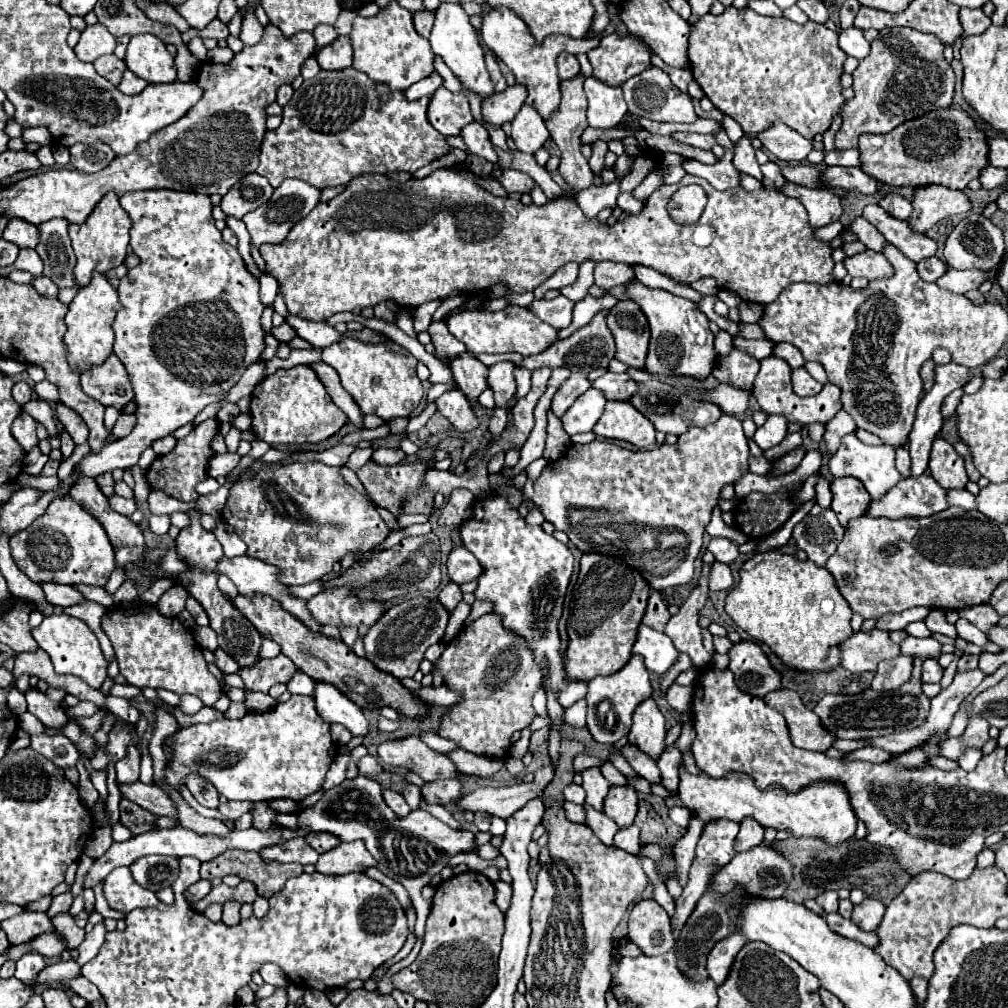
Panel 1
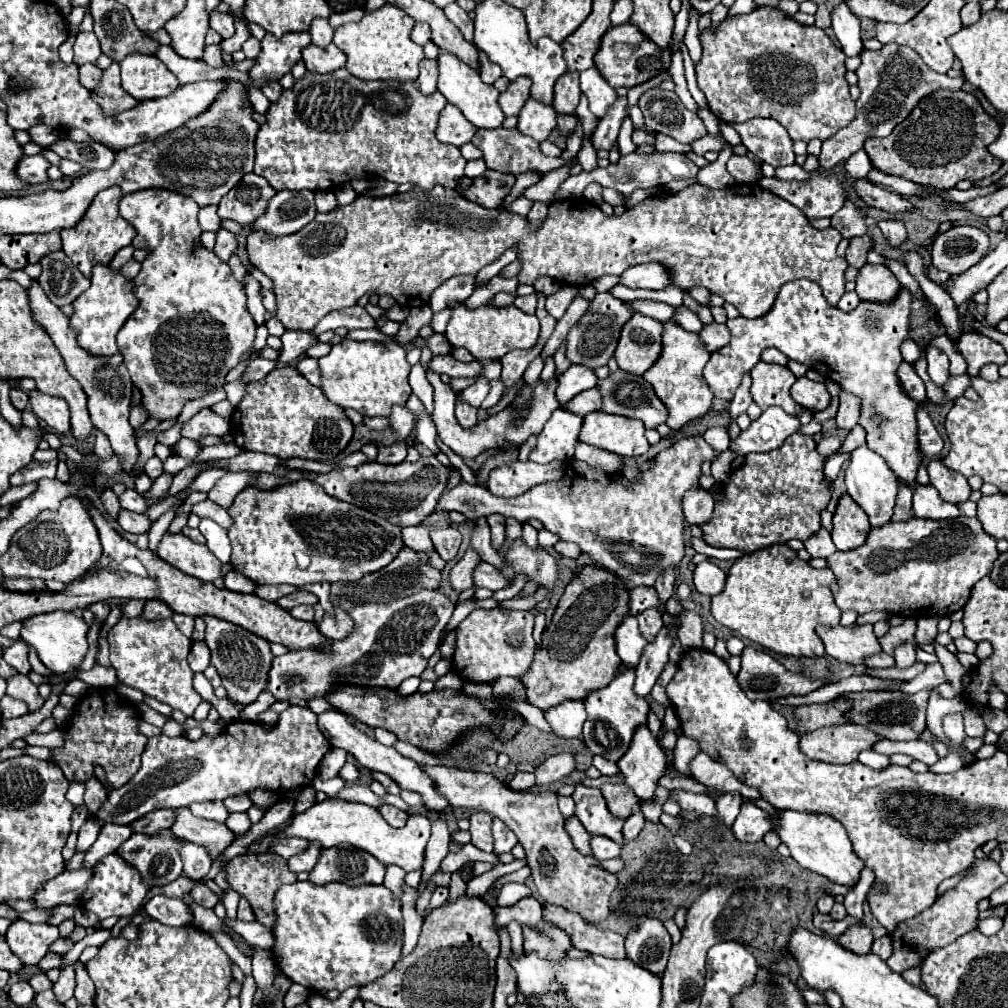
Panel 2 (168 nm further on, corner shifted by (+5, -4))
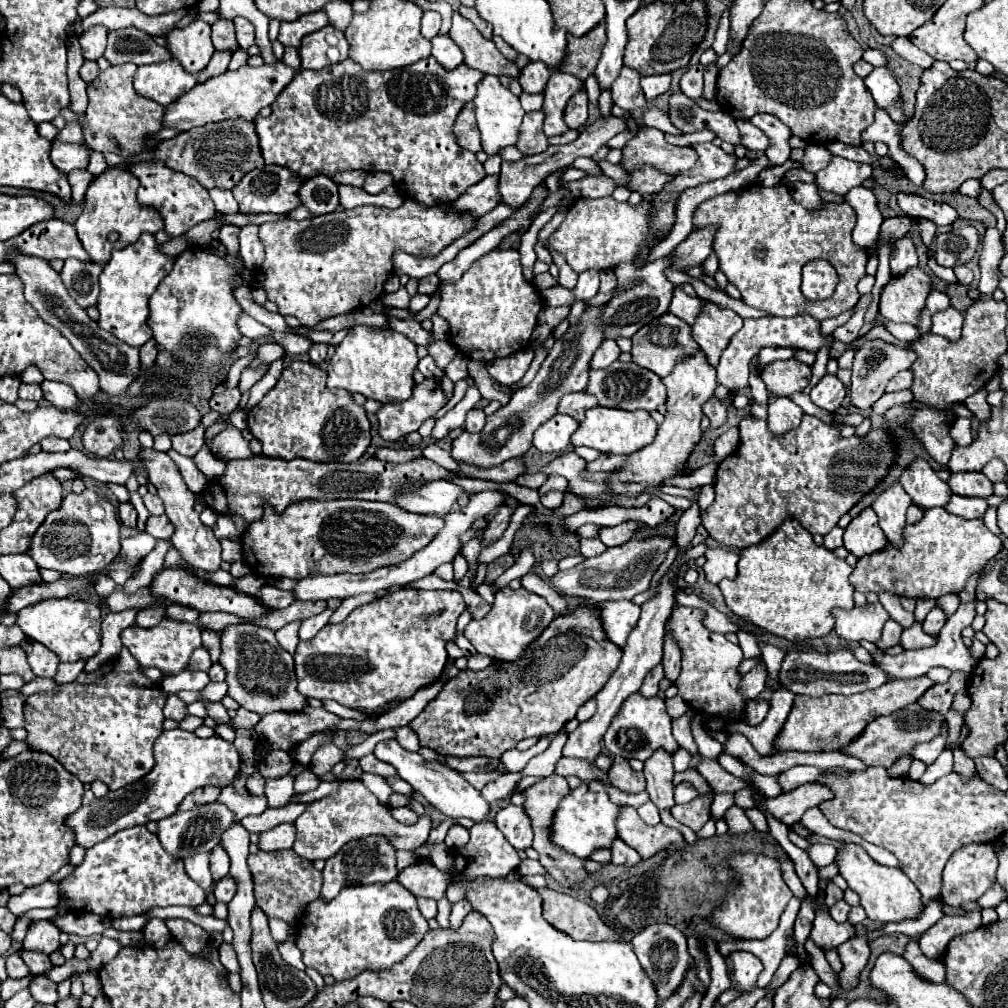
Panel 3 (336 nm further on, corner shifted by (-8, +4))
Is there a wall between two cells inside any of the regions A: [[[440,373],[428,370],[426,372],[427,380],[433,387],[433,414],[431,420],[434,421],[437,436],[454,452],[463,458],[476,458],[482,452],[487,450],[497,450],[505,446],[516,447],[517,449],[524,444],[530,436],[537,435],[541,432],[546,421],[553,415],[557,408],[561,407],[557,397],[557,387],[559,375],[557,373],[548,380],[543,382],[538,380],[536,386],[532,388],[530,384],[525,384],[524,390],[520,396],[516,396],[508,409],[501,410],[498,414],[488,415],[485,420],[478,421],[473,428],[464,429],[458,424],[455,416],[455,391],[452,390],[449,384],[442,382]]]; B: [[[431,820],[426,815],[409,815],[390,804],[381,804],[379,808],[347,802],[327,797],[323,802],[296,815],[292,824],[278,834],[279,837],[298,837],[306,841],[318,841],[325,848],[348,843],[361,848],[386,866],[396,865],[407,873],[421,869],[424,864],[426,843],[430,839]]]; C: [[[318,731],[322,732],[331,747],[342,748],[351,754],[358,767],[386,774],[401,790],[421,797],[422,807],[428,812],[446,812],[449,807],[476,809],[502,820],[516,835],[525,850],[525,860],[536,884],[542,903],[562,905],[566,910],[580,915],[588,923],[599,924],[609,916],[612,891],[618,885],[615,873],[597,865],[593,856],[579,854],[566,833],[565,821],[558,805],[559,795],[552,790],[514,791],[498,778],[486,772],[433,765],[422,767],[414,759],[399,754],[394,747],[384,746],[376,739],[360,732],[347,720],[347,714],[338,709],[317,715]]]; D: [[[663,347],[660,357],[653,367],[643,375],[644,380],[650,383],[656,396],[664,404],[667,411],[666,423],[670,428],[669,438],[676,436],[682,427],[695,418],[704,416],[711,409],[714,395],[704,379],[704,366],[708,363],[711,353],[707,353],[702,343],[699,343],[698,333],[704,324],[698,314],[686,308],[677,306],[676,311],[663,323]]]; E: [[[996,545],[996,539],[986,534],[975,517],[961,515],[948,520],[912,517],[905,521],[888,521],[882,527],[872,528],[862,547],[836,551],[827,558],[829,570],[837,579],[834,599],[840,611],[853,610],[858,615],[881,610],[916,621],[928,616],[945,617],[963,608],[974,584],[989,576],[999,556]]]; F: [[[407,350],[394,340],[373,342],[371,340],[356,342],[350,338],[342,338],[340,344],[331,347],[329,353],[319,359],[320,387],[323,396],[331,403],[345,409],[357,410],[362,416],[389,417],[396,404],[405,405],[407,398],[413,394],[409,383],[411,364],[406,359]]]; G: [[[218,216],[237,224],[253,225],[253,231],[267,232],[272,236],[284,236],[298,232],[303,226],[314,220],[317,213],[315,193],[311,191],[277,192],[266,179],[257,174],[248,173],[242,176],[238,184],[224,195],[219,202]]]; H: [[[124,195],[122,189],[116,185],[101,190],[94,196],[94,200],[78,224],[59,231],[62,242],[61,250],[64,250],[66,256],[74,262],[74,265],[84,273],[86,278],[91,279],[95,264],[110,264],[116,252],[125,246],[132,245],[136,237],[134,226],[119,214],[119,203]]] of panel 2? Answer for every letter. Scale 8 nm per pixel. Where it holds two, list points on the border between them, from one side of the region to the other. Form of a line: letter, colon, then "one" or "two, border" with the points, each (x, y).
A: one
B: two, border (376, 809), (393, 827), (403, 826), (409, 815)
C: two, border (424, 768), (436, 789), (448, 801), (449, 806)
D: two, border (669, 320), (671, 319), (688, 331), (697, 333)
E: one
F: one
G: two, border (277, 192), (267, 203), (264, 213), (253, 224)
H: one

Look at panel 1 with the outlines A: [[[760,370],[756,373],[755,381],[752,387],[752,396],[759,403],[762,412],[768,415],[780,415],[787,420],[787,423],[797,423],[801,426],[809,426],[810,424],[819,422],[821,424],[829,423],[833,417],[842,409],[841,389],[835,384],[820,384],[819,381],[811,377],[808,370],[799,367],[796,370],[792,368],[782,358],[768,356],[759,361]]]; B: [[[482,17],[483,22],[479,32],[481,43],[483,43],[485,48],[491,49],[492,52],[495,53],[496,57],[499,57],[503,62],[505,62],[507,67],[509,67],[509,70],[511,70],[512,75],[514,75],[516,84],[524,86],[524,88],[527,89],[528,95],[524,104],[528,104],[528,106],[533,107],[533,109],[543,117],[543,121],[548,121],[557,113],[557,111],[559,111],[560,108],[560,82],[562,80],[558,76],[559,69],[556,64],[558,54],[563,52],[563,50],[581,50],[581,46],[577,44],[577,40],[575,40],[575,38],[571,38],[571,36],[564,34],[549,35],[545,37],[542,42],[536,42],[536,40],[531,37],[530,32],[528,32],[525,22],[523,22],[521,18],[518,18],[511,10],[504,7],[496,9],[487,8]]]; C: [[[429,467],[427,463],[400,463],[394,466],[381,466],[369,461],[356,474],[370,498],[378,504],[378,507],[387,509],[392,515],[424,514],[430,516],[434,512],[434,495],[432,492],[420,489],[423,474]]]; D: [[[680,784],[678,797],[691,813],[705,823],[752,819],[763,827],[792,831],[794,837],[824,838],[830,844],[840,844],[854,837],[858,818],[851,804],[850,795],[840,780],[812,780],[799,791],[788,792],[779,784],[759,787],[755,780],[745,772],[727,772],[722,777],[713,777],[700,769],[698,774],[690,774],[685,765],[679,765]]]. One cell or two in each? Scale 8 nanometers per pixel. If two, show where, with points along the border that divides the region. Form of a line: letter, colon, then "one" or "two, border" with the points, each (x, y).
A: two, border (792, 370), (790, 373), (791, 386), (799, 396), (814, 396), (824, 384)
B: one
C: one
D: one

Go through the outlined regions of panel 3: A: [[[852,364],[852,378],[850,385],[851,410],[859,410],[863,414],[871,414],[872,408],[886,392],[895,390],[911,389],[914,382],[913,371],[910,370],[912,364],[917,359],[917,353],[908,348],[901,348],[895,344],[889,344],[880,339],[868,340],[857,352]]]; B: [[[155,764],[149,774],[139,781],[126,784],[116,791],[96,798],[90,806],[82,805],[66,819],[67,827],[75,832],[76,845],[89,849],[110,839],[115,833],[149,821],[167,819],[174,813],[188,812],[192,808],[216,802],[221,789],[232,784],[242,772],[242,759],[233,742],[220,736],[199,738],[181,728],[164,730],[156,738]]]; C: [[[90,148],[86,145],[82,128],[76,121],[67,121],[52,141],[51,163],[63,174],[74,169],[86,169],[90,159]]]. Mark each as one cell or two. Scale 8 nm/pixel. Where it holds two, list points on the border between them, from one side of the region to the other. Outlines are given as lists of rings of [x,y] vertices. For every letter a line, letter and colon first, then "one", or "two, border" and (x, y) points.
A: two, border (909, 369), (903, 369), (896, 373), (884, 387), (886, 391)
B: two, border (220, 789), (214, 785), (194, 789), (178, 805), (175, 809), (176, 812)
C: two, border (54, 141), (61, 140), (66, 143), (81, 143), (85, 145)

